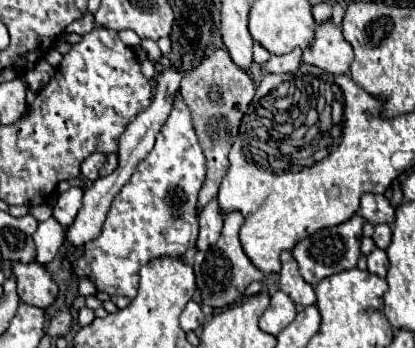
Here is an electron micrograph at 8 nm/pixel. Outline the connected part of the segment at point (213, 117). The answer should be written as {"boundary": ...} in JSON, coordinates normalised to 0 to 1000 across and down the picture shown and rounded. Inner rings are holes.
{"boundary":[[[520,144],[516,161],[492,167],[463,207],[443,213],[434,264],[439,264],[448,305],[463,322],[467,368],[472,368],[482,420],[501,460],[501,500],[496,500],[492,534],[477,557],[477,592],[472,592],[472,603],[482,609],[482,598],[492,598],[501,586],[501,575],[520,569],[530,523],[549,494],[549,437],[573,385],[578,345],[612,276],[612,236],[598,218],[598,207],[588,207],[578,190],[569,190],[559,178],[559,167],[545,144]]]}

